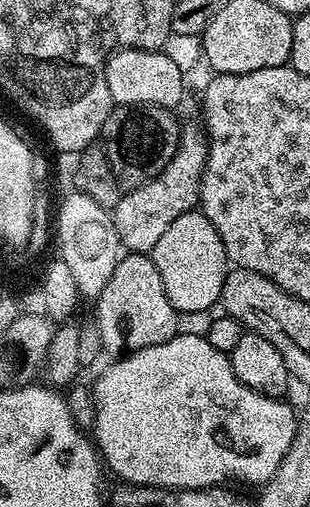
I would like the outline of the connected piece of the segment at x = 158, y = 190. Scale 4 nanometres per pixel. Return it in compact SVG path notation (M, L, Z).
M185 124L180 130L180 146L174 159L153 181L127 190L111 210L112 222L120 236L120 244L130 253L151 254L154 243L178 219L178 215L193 212L200 199L200 180L208 158L206 133L199 124Z

